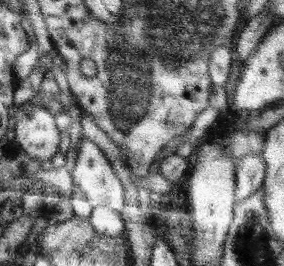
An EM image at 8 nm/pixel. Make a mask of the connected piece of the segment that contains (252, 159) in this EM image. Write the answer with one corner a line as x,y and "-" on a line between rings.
261,151
257,154
246,154
244,158
238,160
235,169
236,190
234,190
237,203
262,190
265,173
266,164

